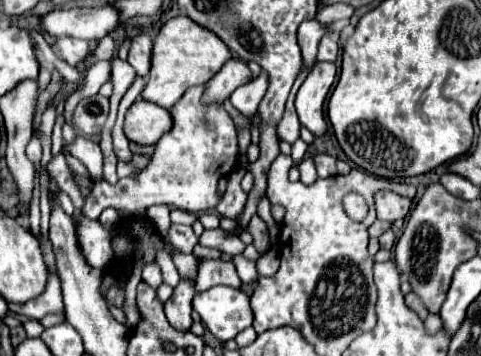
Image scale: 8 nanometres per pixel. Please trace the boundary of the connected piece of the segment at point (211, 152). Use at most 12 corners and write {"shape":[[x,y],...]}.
{"shape":[[206,85],[170,109],[172,129],[128,185],[94,183],[82,213],[158,203],[216,207],[240,167],[236,125]]}

